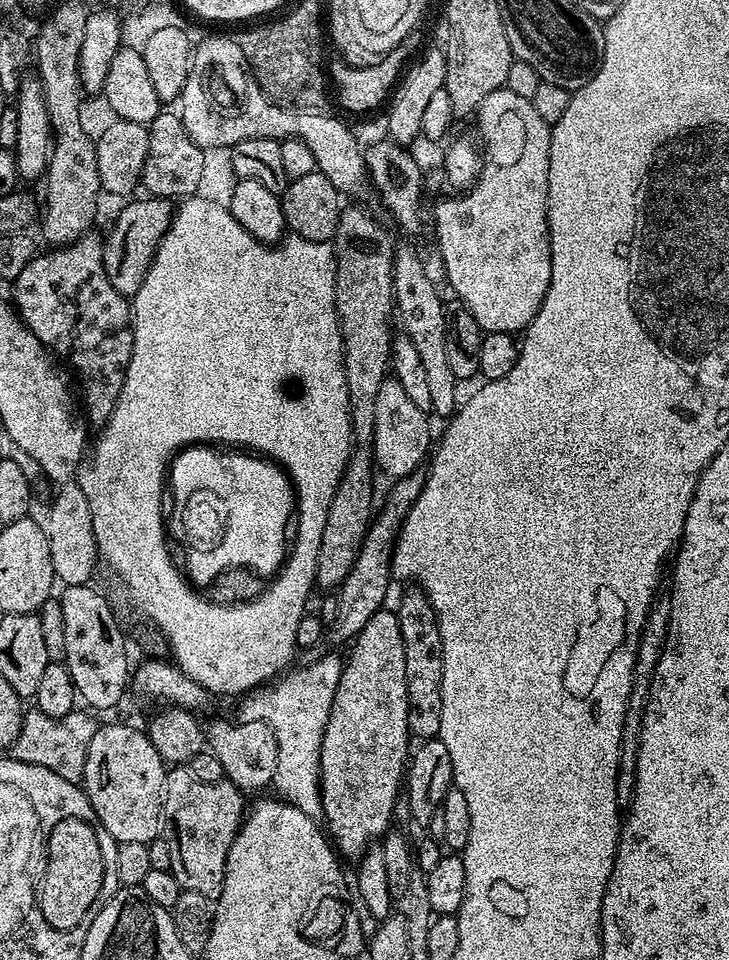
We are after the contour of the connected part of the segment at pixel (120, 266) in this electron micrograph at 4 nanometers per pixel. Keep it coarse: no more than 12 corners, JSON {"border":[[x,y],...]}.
{"border":[[129,199],[104,240],[106,278],[136,295],[174,215]]}

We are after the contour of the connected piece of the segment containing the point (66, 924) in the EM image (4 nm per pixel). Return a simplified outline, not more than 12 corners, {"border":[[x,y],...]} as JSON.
{"border":[[84,824],[50,830],[42,914],[77,928],[97,903],[100,848]]}

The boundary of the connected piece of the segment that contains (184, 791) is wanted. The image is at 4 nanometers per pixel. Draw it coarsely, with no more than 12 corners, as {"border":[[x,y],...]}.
{"border":[[167,769],[162,820],[181,889],[220,899],[246,815],[231,782]]}

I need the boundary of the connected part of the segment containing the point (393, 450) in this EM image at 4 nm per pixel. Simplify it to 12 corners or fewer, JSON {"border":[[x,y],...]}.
{"border":[[395,378],[374,402],[375,467],[409,476],[434,444],[427,419]]}

